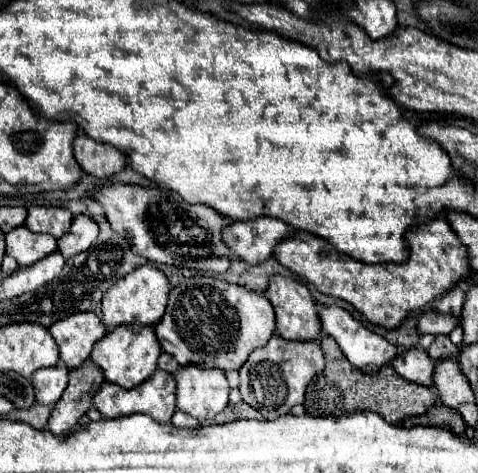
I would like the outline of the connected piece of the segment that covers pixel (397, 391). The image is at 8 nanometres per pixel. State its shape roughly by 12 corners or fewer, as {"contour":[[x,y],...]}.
{"contour":[[323,336],[325,372],[307,414],[381,414],[389,424],[435,404],[431,388],[393,366],[369,376]]}

